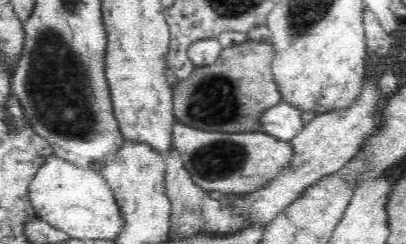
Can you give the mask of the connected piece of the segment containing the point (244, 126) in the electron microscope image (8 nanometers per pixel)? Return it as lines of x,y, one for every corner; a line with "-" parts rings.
245,41
222,47
218,55
219,59
213,65
193,68
187,79
172,86
176,121
215,133
259,132
258,117
282,101
271,69
272,44

